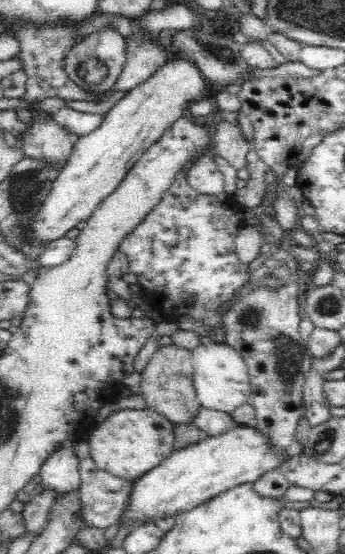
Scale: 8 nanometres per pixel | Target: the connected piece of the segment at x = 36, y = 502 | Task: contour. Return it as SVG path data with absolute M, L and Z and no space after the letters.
M44 487L39 494L31 496L30 500L23 504L21 519L25 523L24 535L35 538L49 520L49 511L53 504L57 502L58 493L53 489Z

